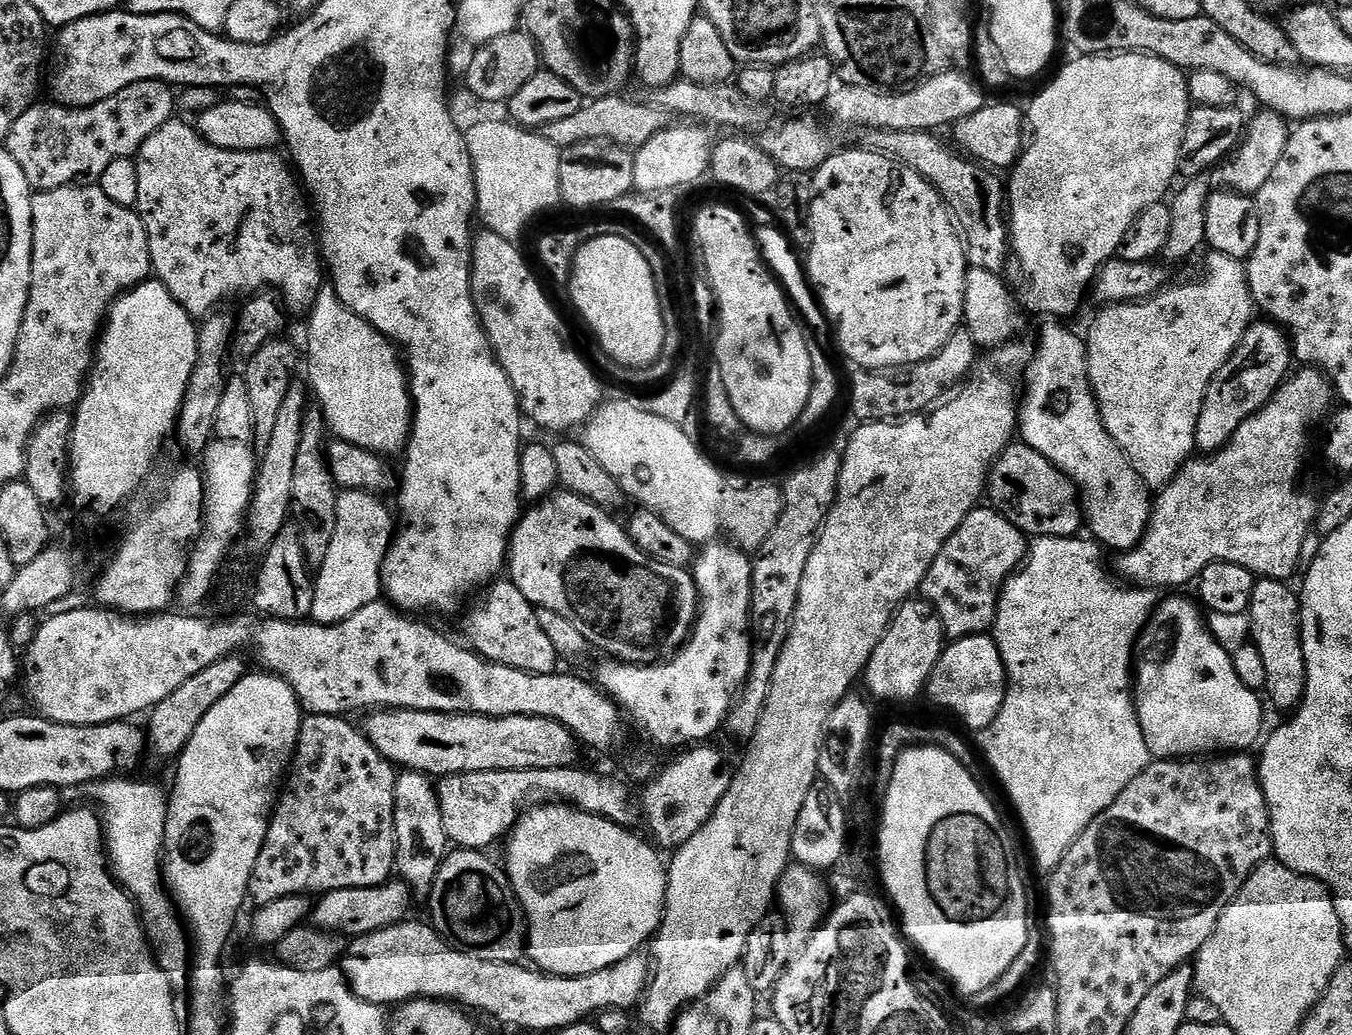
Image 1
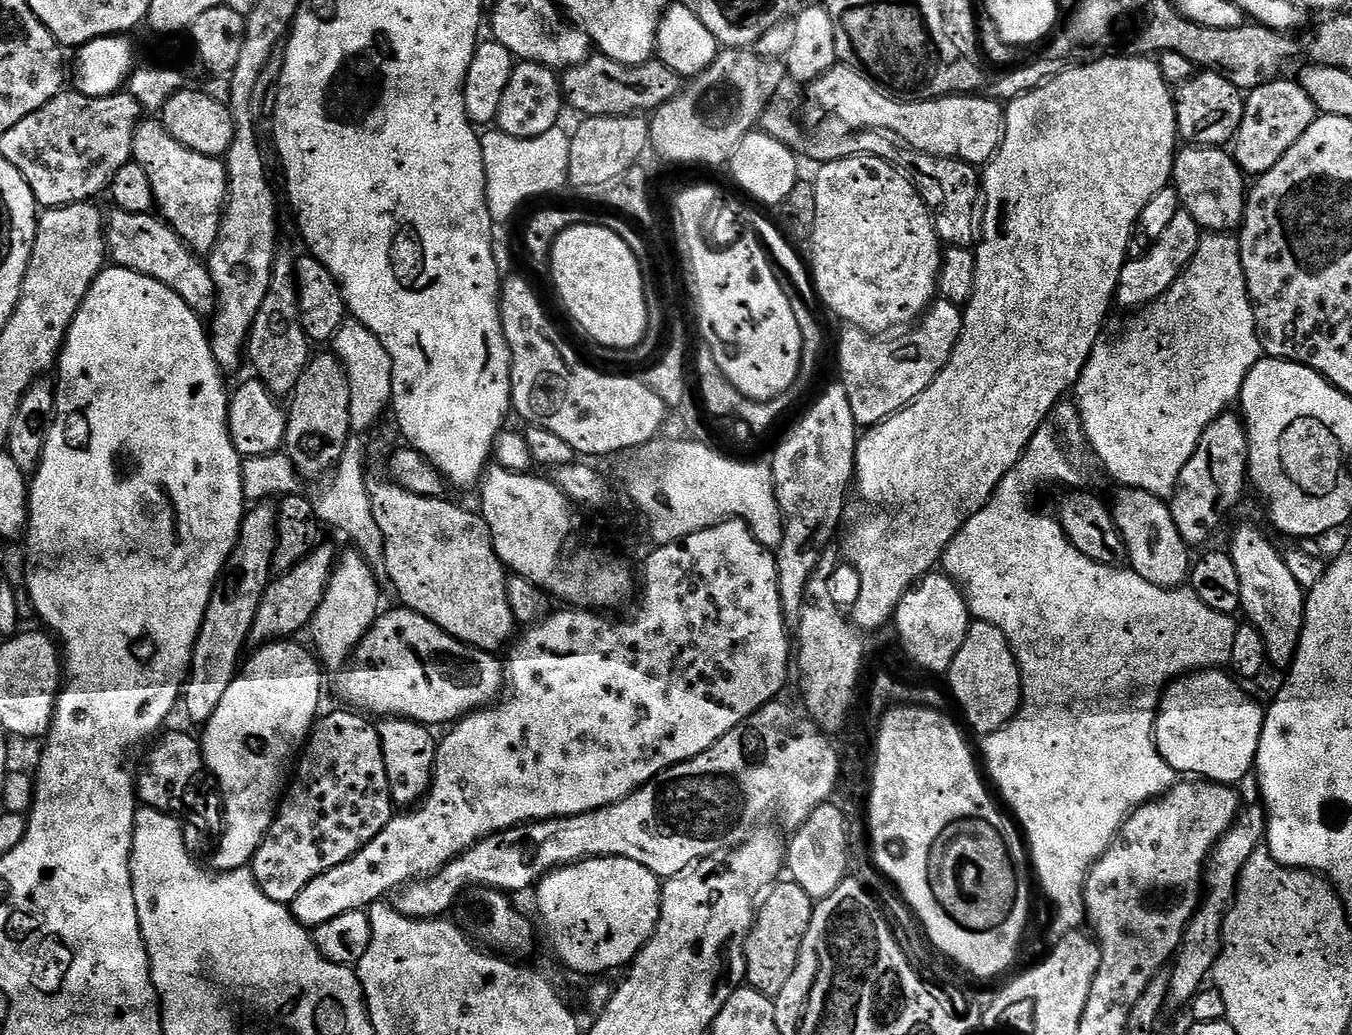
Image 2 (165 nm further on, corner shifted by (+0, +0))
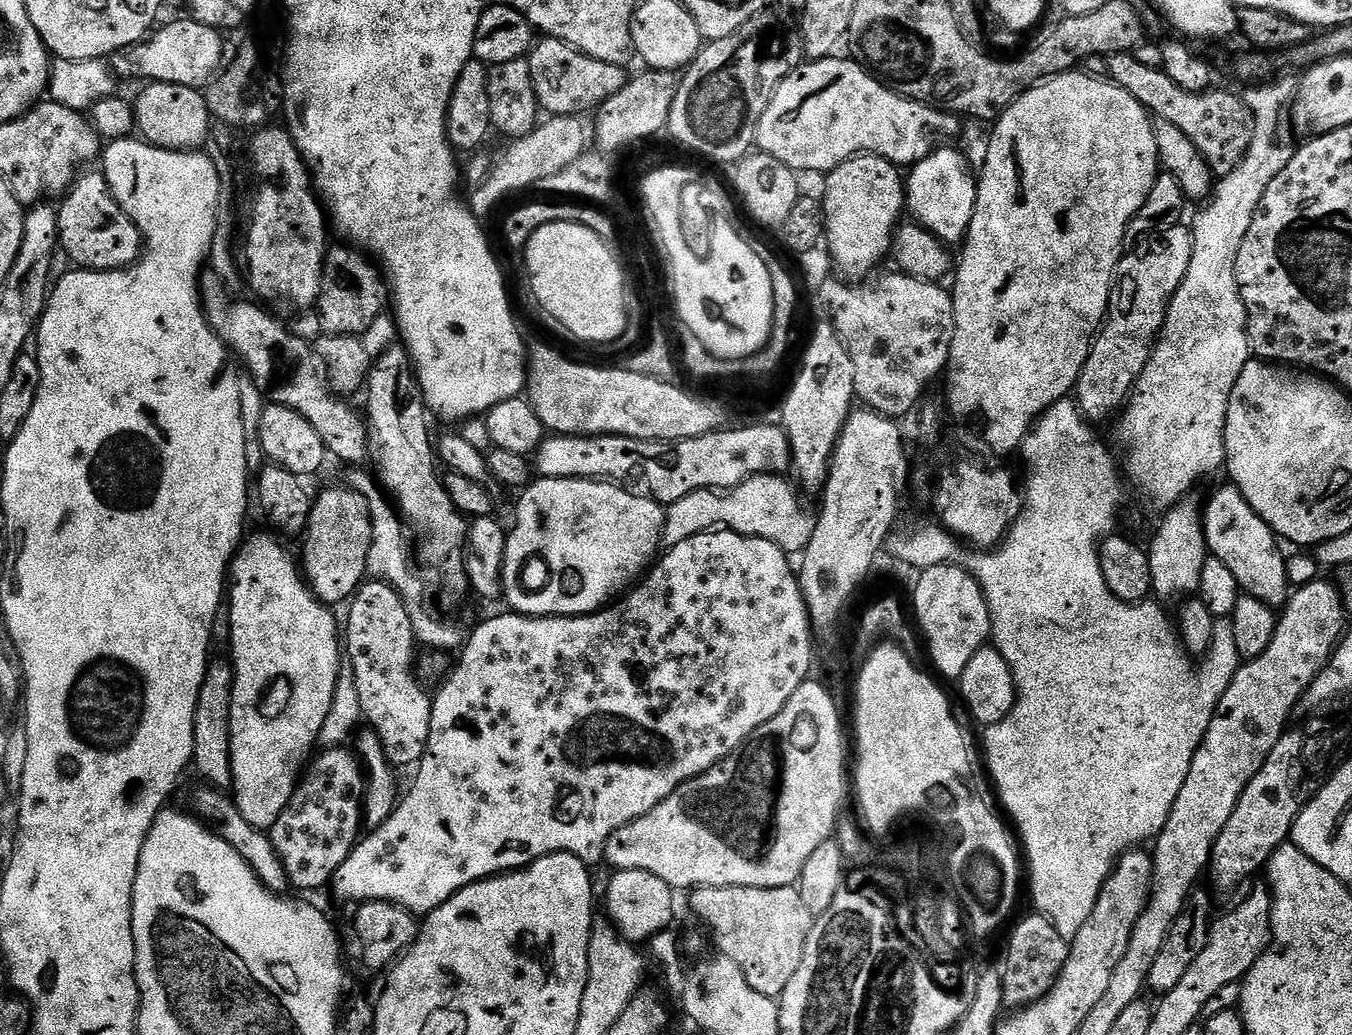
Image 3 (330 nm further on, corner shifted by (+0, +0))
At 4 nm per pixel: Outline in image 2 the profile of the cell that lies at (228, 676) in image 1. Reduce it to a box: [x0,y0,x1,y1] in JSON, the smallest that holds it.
[252,543,338,646]

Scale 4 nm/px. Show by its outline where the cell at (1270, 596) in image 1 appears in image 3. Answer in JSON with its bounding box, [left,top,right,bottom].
[1202,486,1290,610]

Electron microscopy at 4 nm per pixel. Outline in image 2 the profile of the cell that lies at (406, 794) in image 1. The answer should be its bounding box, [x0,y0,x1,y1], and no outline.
[376,718,437,806]

